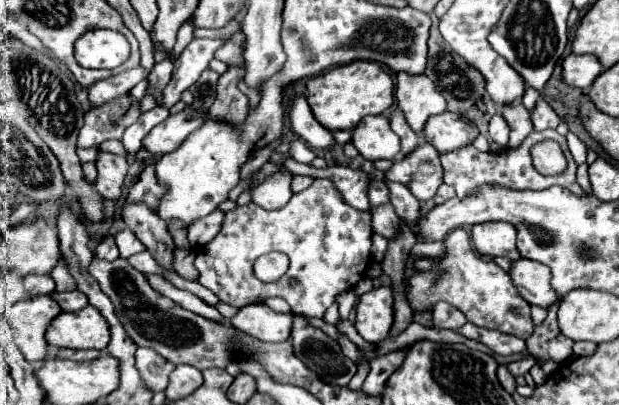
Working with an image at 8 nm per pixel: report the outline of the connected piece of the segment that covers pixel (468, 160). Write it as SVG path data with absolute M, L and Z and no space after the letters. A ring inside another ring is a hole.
M541 130L541 132L531 132L517 148L503 148L499 152L479 152L475 146L467 146L467 148L459 148L447 154L441 154L441 162L443 162L443 170L445 170L445 182L451 184L457 190L457 198L467 198L469 194L475 194L479 186L483 184L499 184L511 190L545 190L549 186L563 186L567 190L571 190L575 196L583 196L581 186L575 182L575 160L567 148L567 140L565 136L561 136L557 130ZM543 140L557 140L567 156L567 170L559 176L543 176L533 168L531 156L529 156L529 148L535 142L543 142Z

